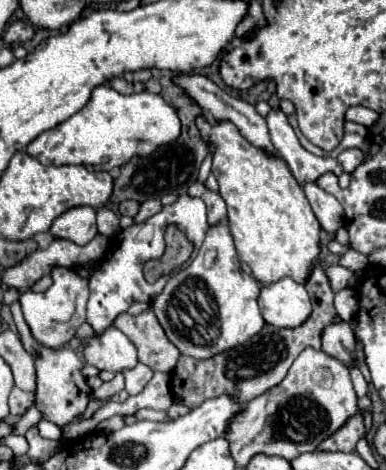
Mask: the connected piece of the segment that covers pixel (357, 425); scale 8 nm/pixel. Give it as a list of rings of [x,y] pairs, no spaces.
[[[356,412],[348,422],[336,430],[332,436],[328,436],[324,442],[320,442],[318,450],[330,450],[330,452],[352,452],[356,448],[356,442],[364,436],[366,426],[364,426],[364,416],[362,412]]]

